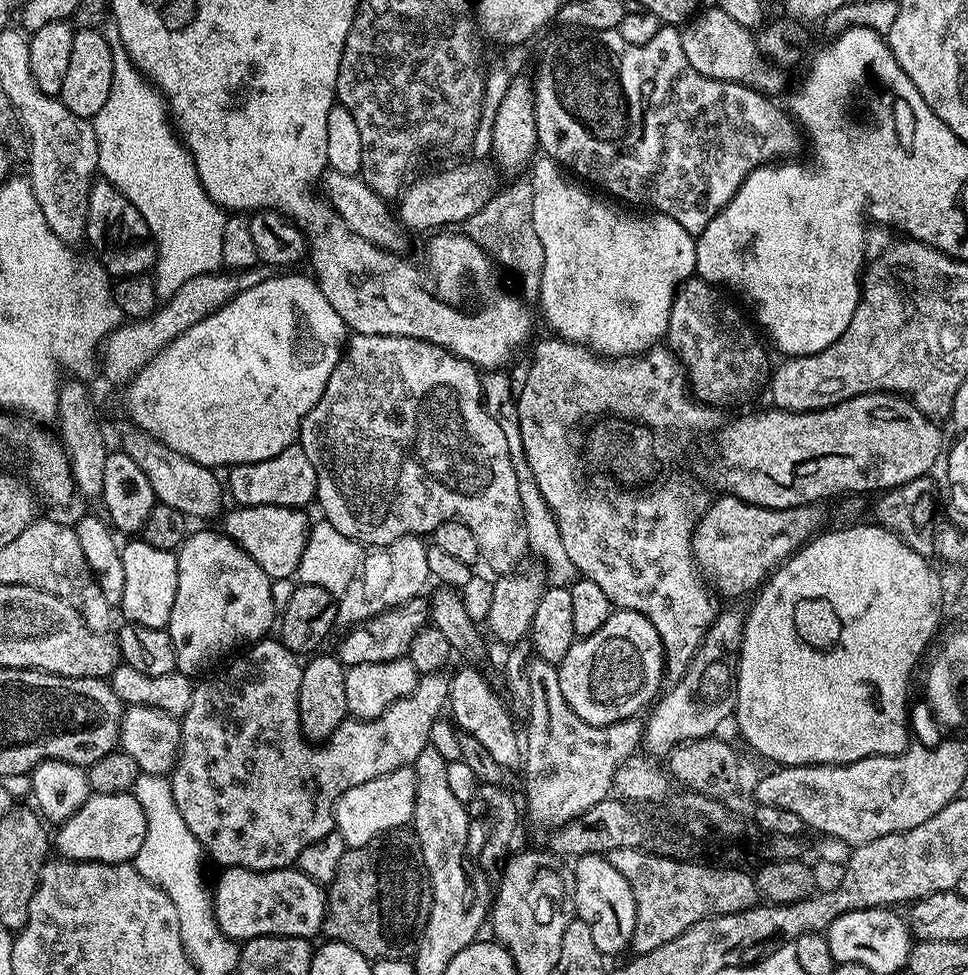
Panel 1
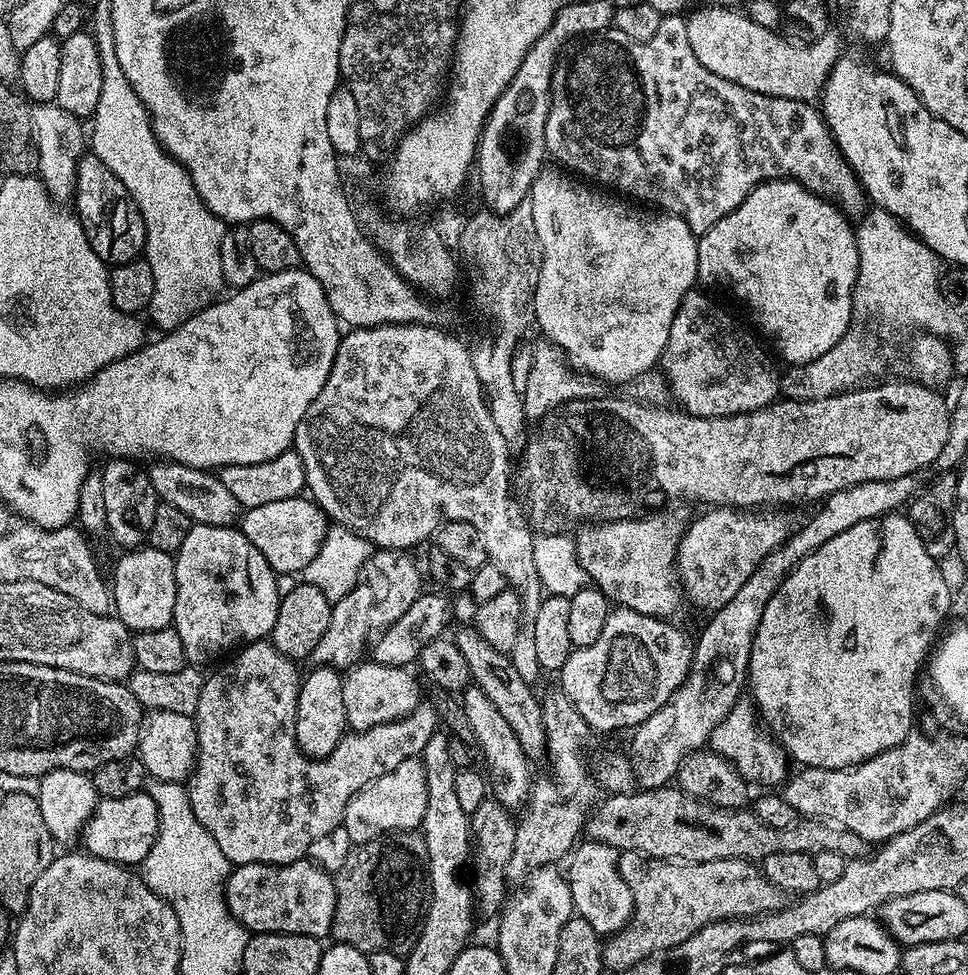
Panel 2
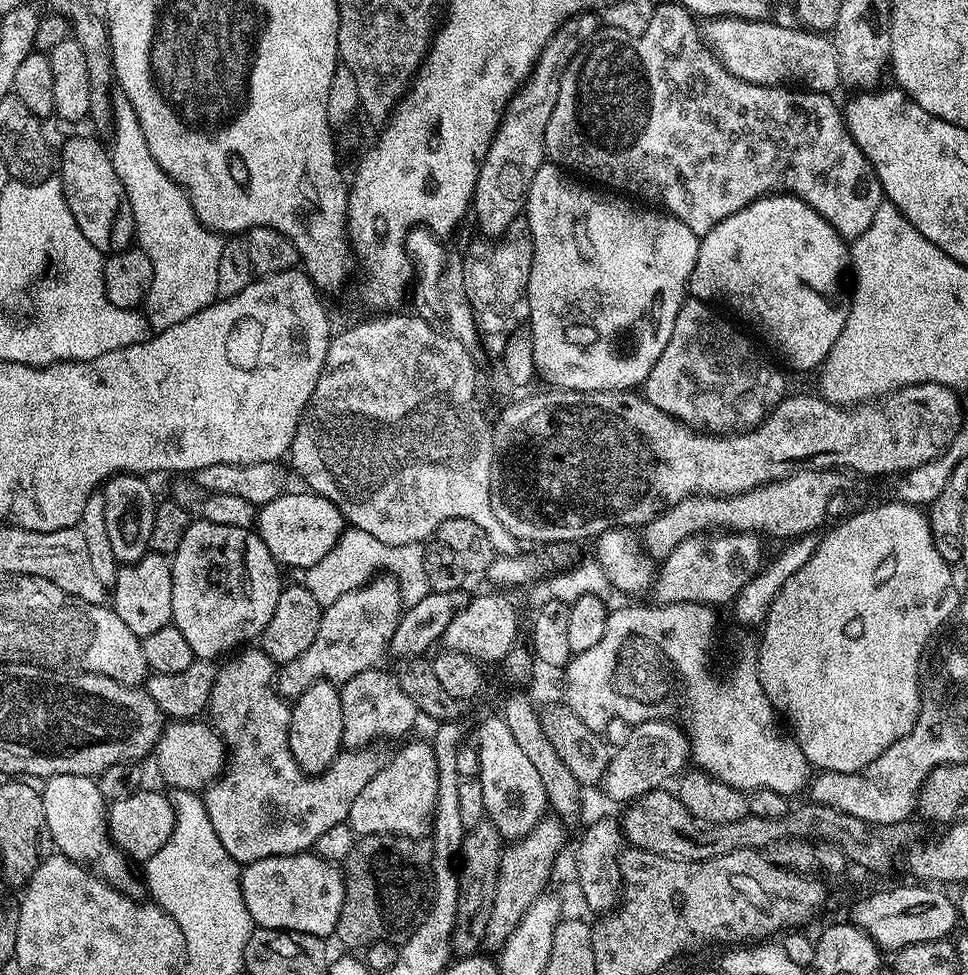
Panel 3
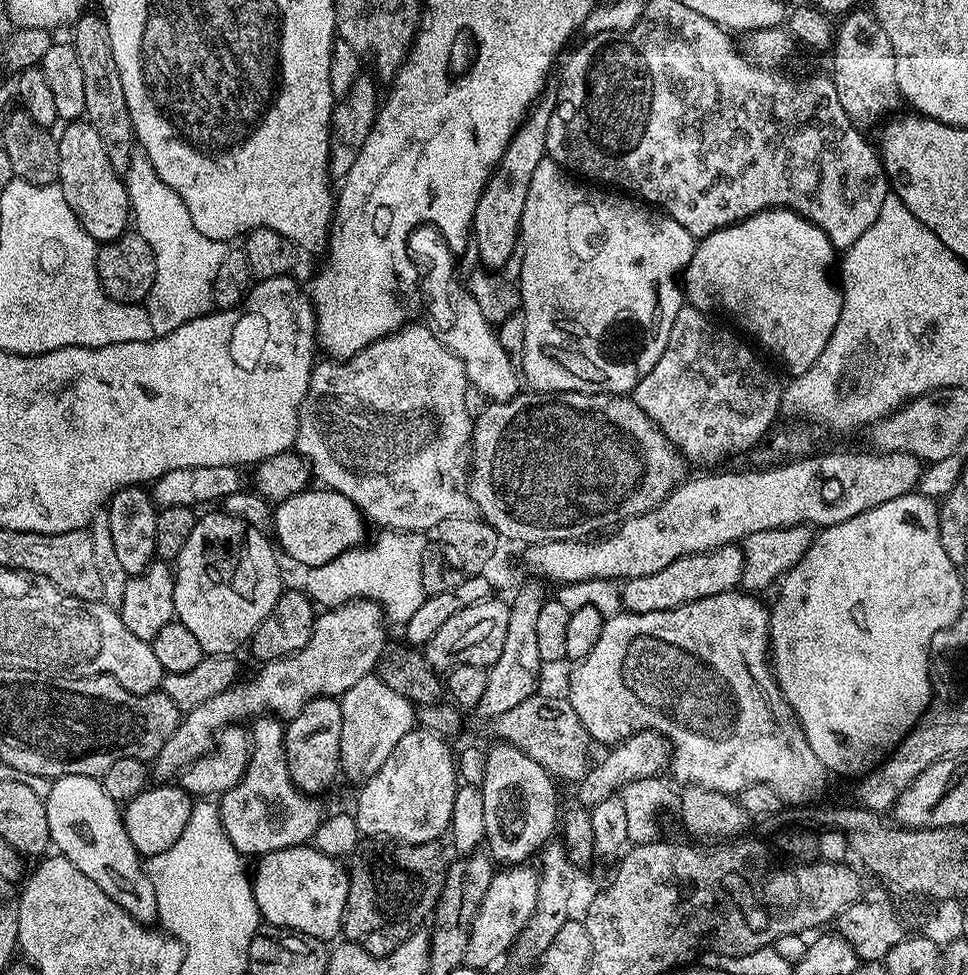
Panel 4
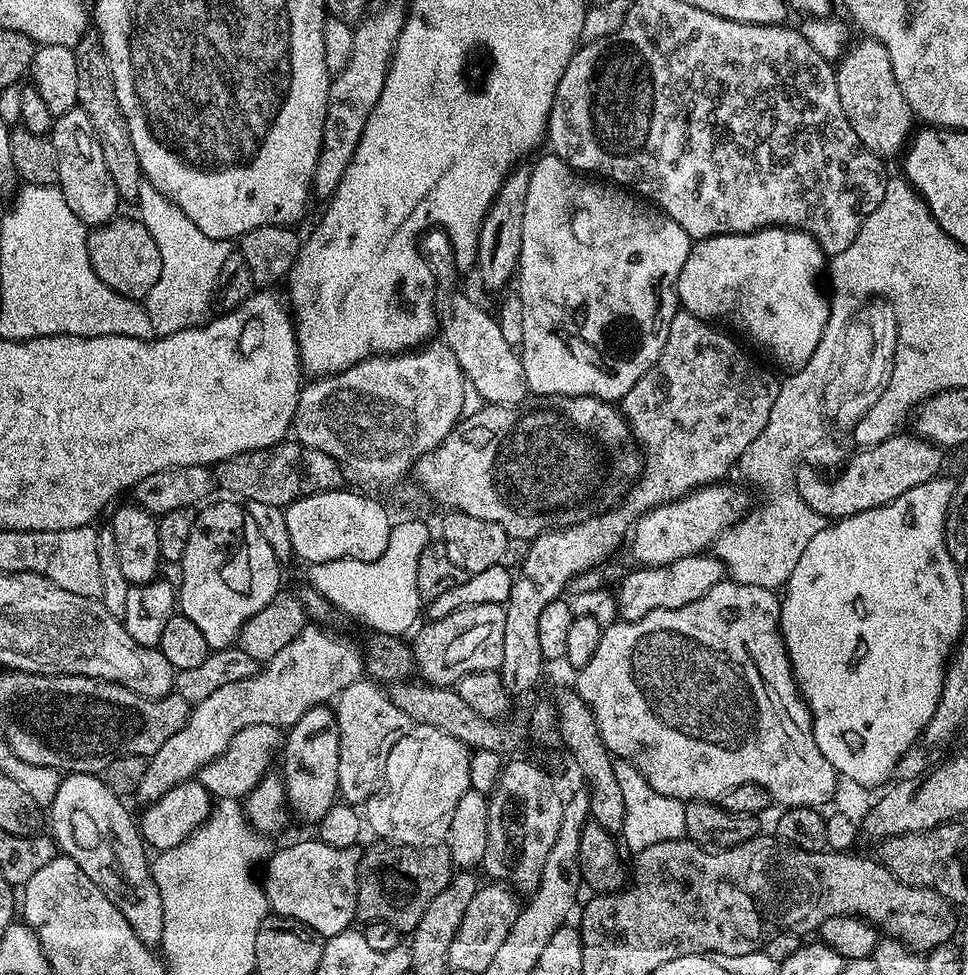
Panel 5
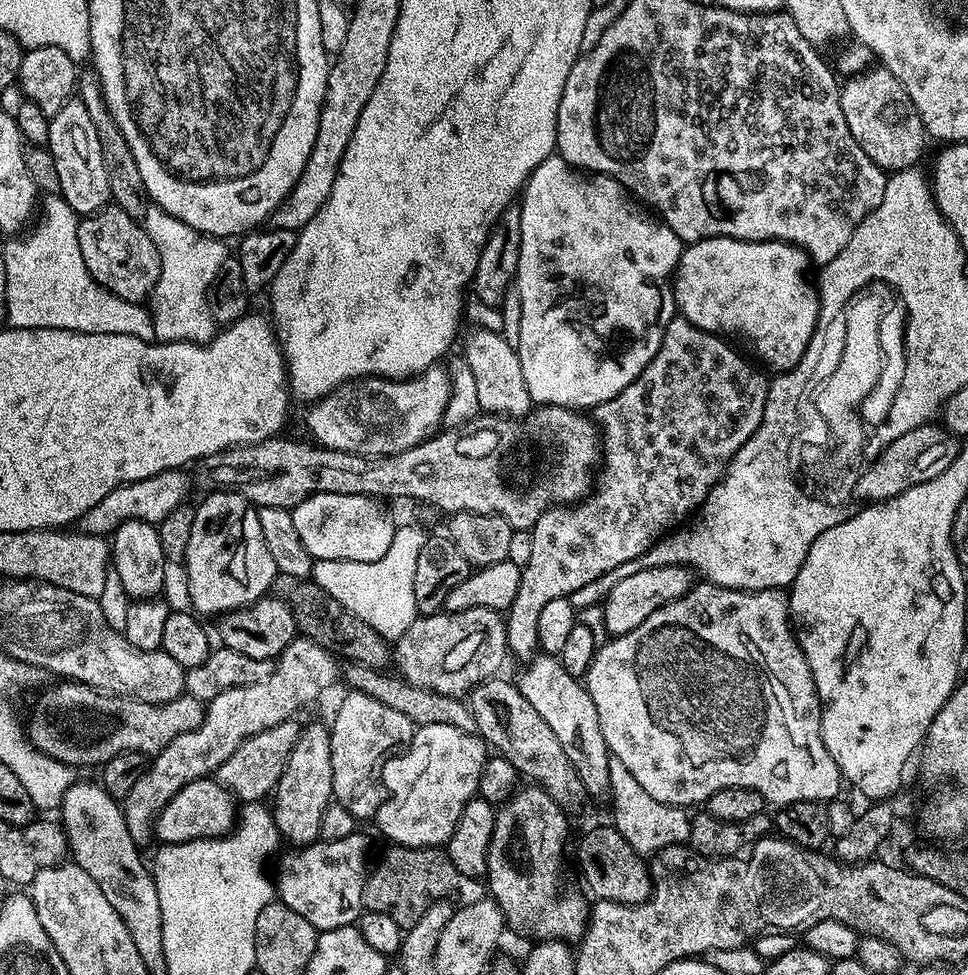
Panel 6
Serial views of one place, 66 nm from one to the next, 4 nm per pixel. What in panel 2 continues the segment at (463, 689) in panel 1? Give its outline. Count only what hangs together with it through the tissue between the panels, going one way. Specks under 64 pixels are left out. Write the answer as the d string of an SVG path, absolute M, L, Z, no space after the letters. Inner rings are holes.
M469 686L462 693L462 703L466 710L466 718L470 722L470 730L474 730L476 744L484 751L484 760L488 763L487 771L490 773L490 792L494 799L509 810L520 810L527 805L529 795L534 783L534 775L528 767L528 756L518 746L518 738L514 738L514 730L502 718L502 713L482 694L482 690L475 686Z

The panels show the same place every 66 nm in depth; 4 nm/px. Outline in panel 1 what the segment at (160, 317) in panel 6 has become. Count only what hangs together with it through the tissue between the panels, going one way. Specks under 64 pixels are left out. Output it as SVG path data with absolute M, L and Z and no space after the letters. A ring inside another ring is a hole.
M116 20L107 21L104 37L114 58L114 78L106 103L90 121L98 142L96 167L99 175L109 180L146 218L156 244L156 295L167 298L186 286L190 278L221 271L226 212L206 194L196 164L170 119L163 96L126 54Z

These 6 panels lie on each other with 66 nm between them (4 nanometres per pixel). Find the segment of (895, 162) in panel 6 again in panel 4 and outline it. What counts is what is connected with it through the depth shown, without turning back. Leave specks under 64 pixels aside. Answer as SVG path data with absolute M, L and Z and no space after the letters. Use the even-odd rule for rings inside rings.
M857 7L839 21L834 32L834 43L830 48L830 75L834 90L838 90L838 102L842 102L842 110L846 110L852 123L857 126L879 125L885 118L891 117L897 111L895 108L902 104L894 46L890 46L890 38L886 38L886 30L882 30L877 22L875 12L864 8Z

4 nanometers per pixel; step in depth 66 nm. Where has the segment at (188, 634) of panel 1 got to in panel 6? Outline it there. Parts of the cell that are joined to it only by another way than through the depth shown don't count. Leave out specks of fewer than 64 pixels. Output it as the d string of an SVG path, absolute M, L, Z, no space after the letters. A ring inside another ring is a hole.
M212 490L205 496L208 497L201 504L195 505L194 526L190 526L190 546L186 546L182 568L188 571L191 611L204 618L219 618L239 608L247 608L269 595L278 573L274 558L270 558L270 550L266 550L262 522L258 522L253 504L237 492Z

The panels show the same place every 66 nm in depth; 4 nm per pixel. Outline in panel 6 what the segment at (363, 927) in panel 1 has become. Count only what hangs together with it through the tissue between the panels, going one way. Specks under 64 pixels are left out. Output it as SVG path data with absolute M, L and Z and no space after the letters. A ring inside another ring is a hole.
M388 846L380 861L371 865L364 879L364 906L367 911L388 914L402 929L408 929L426 914L436 900L447 900L462 877L443 847L402 848Z

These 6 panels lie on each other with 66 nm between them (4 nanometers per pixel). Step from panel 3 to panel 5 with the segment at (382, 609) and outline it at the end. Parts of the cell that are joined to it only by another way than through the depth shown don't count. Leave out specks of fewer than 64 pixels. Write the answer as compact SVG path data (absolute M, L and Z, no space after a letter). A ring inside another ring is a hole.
M311 622L305 623L302 634L294 638L294 642L289 642L274 658L270 658L261 667L259 672L253 674L250 678L242 678L242 682L230 682L230 686L222 686L219 690L214 690L210 698L202 698L191 709L188 717L188 724L174 734L174 738L166 738L162 746L153 756L147 757L148 765L146 774L142 774L142 782L138 782L138 790L134 794L135 799L141 800L141 805L147 806L153 804L166 790L178 786L182 782L193 779L199 773L201 768L206 767L238 734L238 730L246 730L246 726L274 726L281 730L287 730L292 725L297 724L306 714L306 710L318 708L335 701L346 686L350 686L354 681L361 679L365 675L364 654L359 643L355 644L352 640L347 640L344 636L335 636L324 626L317 626Z

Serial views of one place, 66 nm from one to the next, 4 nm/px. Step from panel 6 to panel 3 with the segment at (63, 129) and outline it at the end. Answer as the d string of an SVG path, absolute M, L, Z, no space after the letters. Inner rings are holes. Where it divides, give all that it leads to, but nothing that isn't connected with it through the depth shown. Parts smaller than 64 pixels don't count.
M76 136L73 140L65 142L61 152L59 149L58 158L58 179L64 185L64 197L70 206L70 214L74 214L74 222L78 222L78 230L86 234L86 242L90 242L90 246L94 246L102 254L125 252L133 243L136 223L130 206L130 198L126 194L124 183L114 170L109 149L105 145L103 148L92 136Z

